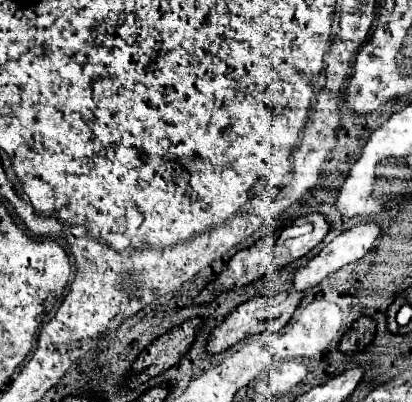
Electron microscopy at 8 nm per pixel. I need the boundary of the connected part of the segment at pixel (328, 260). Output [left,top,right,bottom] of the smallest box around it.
[294,221,380,291]

